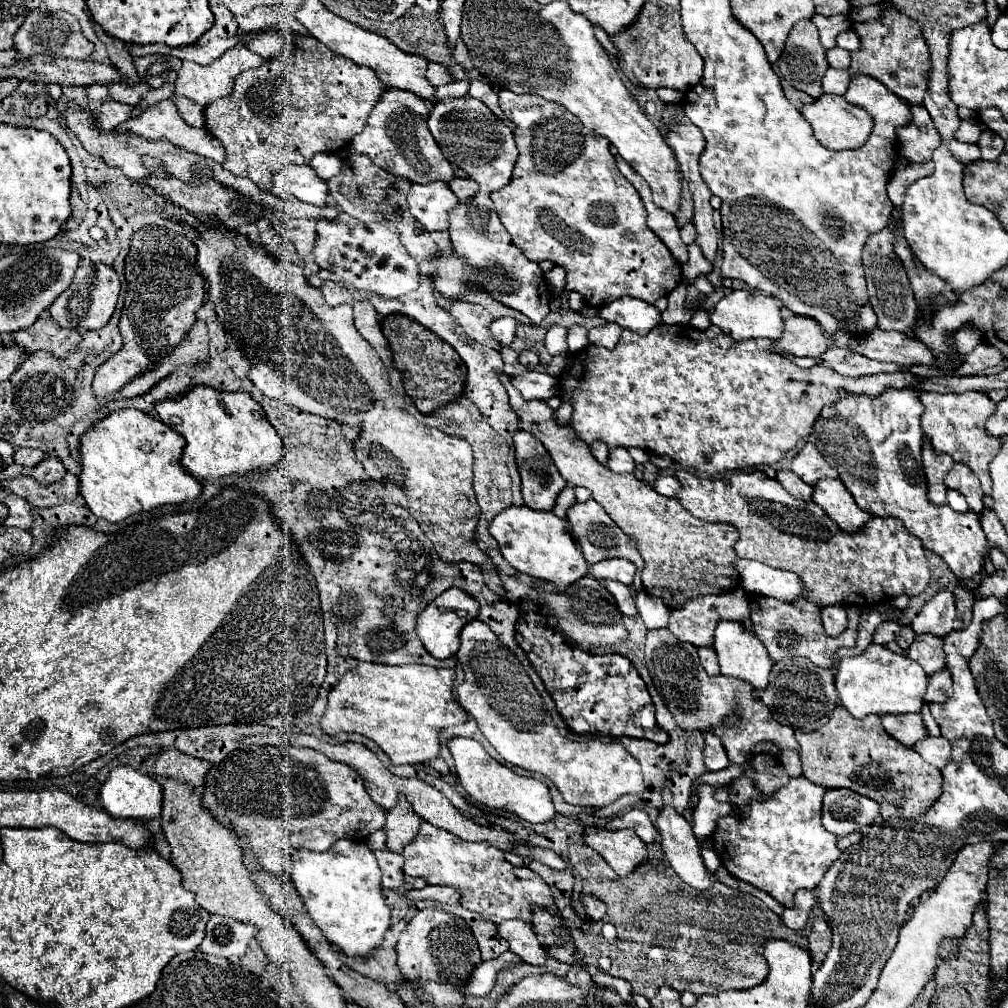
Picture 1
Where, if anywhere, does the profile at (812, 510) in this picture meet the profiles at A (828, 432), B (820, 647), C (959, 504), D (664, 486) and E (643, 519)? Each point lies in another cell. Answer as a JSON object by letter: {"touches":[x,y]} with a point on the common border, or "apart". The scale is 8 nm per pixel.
{"A":{"touches":[905,529]},"B":{"touches":[812,602]},"C":"apart","D":{"touches":[677,481]},"E":{"touches":[711,523]}}

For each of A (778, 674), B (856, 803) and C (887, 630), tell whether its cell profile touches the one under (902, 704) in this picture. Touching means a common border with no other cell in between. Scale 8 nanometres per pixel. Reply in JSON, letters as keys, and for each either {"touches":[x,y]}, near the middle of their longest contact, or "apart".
{"A":{"touches":[835,686]},"B":"apart","C":{"touches":[878,643]}}

